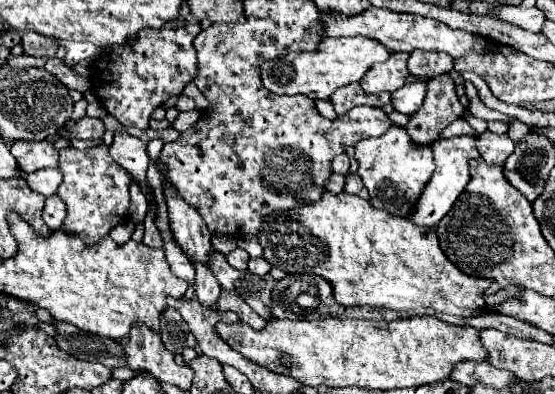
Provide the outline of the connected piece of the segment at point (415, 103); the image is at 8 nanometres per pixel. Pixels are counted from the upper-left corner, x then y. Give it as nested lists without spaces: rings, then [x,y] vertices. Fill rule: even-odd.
[[[422,80],[408,82],[406,86],[402,86],[400,90],[396,90],[392,94],[394,110],[398,110],[402,114],[414,114],[422,106],[424,96],[426,96],[426,82],[422,82]]]

